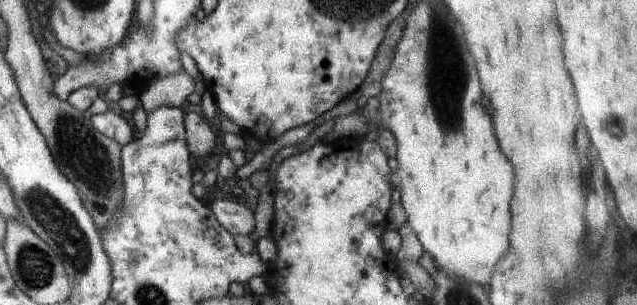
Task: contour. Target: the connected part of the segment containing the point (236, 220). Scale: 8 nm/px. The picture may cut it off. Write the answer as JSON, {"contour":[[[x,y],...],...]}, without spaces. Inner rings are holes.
{"contour":[[[217,198],[209,205],[219,224],[233,236],[250,236],[254,232],[254,212],[235,199]]]}

